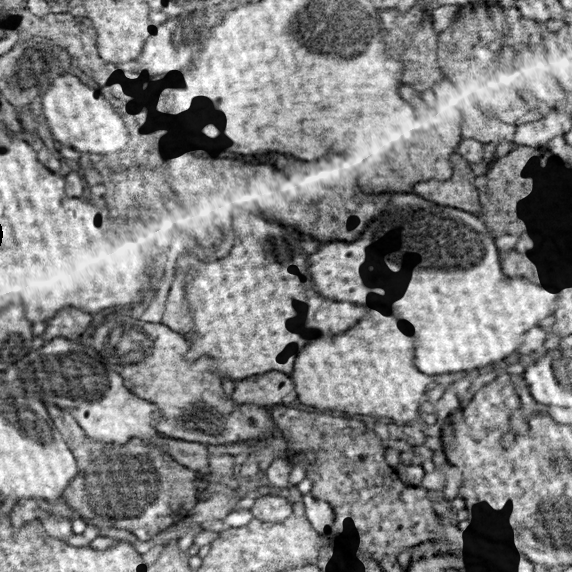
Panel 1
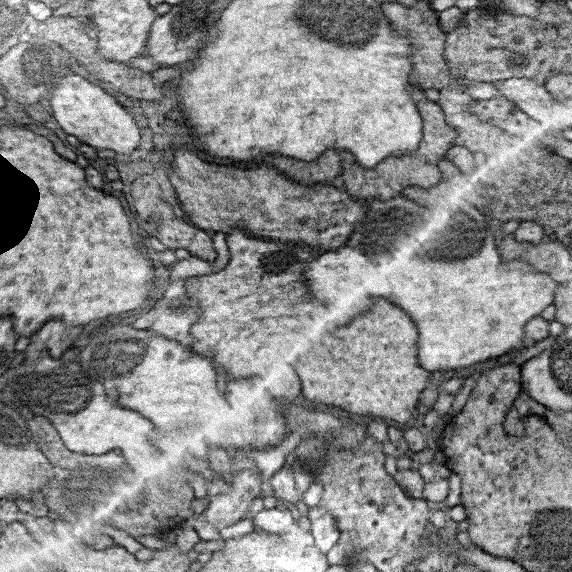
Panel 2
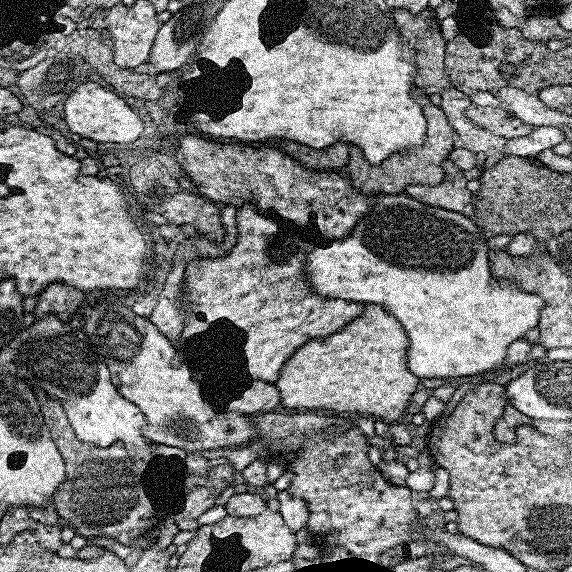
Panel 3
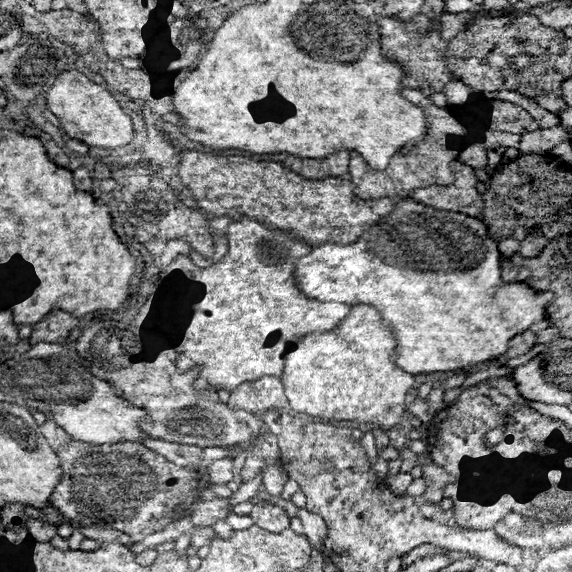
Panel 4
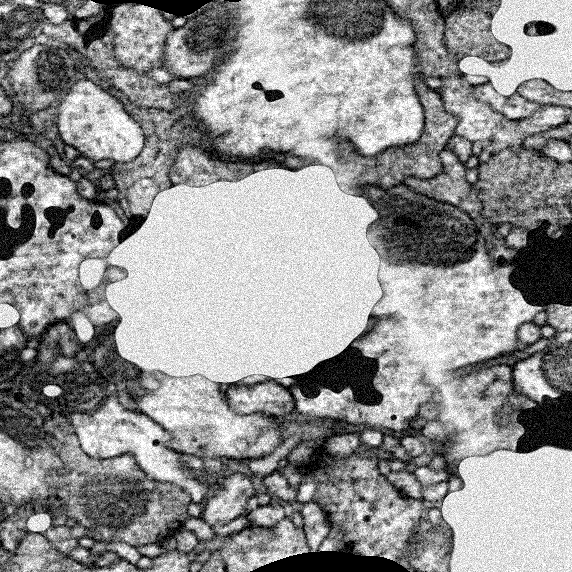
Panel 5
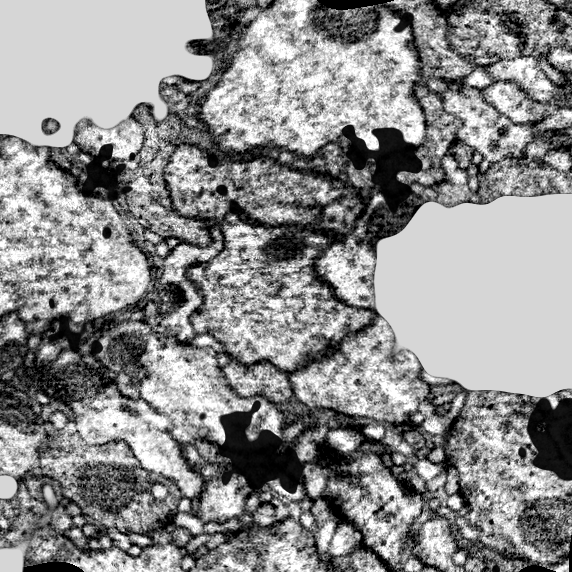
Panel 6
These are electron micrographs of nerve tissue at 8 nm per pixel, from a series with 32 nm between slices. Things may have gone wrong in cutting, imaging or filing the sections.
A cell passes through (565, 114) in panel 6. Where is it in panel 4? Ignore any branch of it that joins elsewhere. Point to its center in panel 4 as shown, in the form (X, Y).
(542, 142)

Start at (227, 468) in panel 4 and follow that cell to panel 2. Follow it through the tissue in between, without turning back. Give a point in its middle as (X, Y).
(220, 460)

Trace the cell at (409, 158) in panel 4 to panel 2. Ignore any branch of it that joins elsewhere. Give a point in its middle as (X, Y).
(418, 168)

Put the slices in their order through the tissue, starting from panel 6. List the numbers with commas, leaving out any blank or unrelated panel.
6, 5, 2, 3, 1, 4

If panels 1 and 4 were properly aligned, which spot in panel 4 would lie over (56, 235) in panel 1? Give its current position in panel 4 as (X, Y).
(64, 228)

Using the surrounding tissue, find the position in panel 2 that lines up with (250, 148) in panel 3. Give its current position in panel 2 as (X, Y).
(243, 171)

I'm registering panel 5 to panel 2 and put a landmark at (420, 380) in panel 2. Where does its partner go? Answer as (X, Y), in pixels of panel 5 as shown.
(420, 395)

